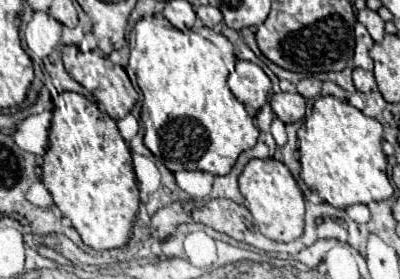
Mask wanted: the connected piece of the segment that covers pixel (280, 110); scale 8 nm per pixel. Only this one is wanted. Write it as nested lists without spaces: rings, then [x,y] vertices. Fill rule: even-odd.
[[[277,92],[271,98],[271,108],[285,124],[295,124],[305,116],[305,98],[301,94]]]

